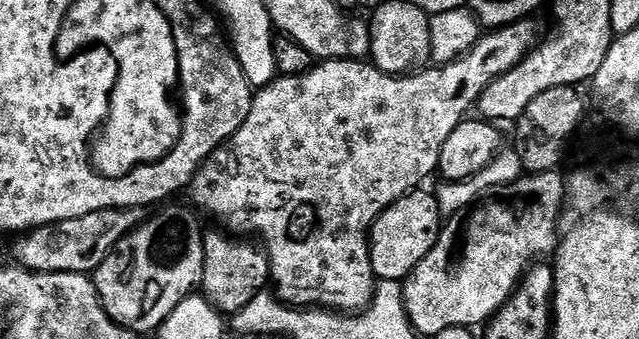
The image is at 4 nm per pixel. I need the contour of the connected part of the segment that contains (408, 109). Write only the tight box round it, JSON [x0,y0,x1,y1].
[189,20,540,312]

